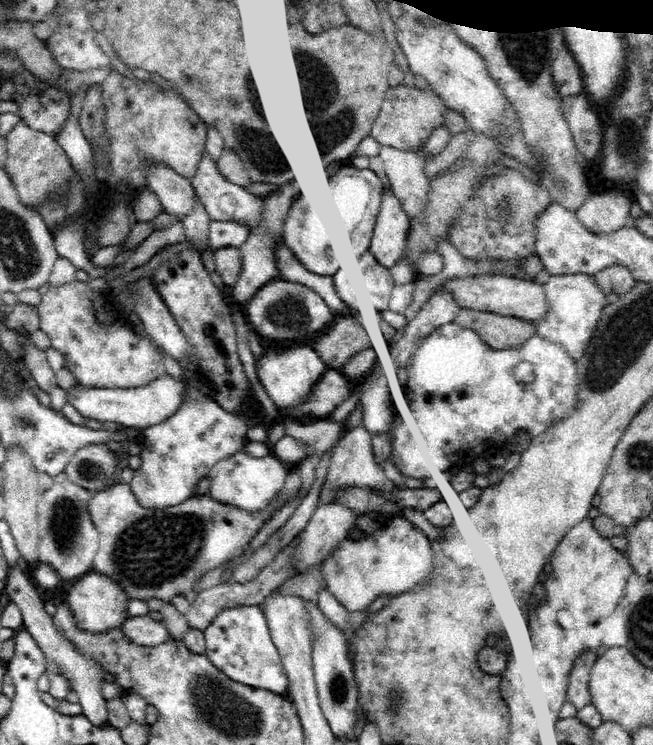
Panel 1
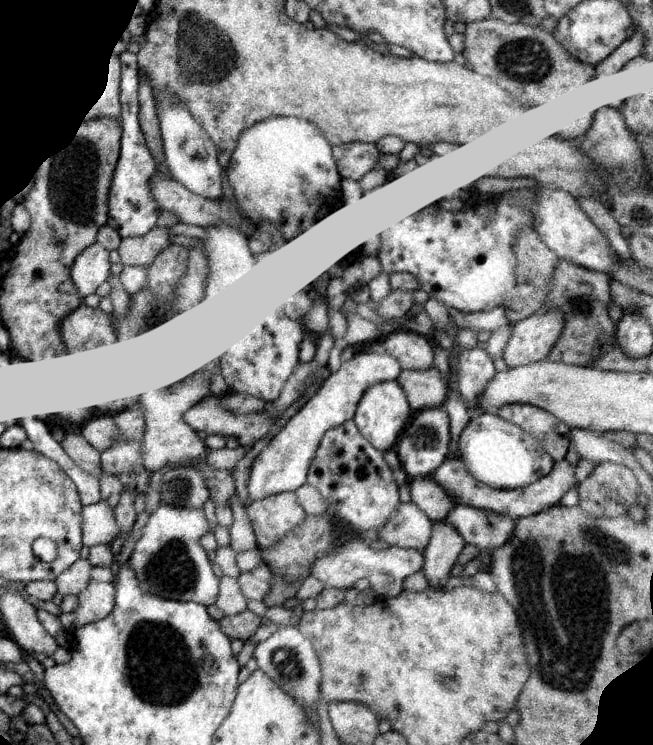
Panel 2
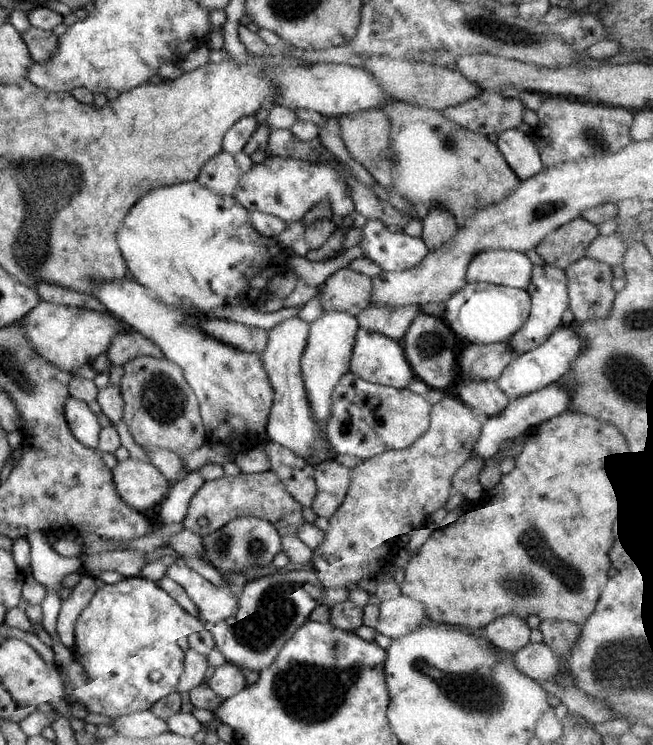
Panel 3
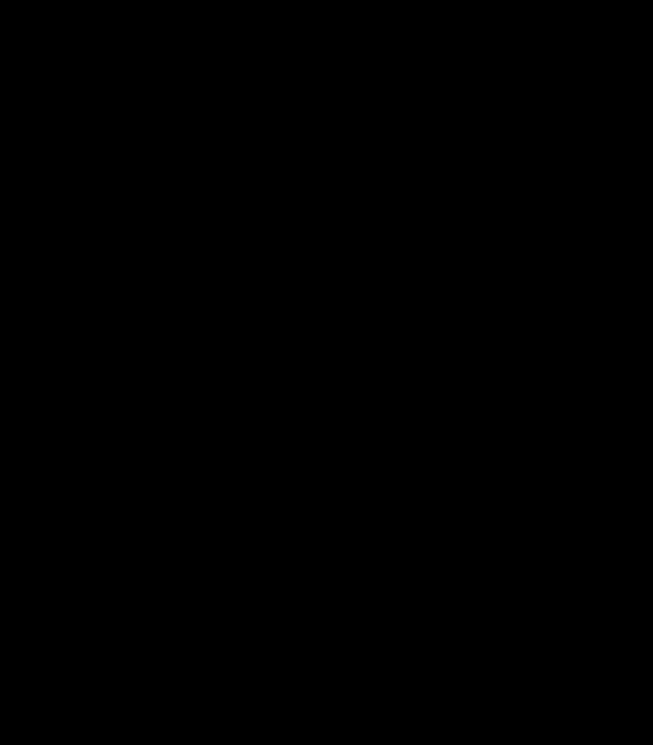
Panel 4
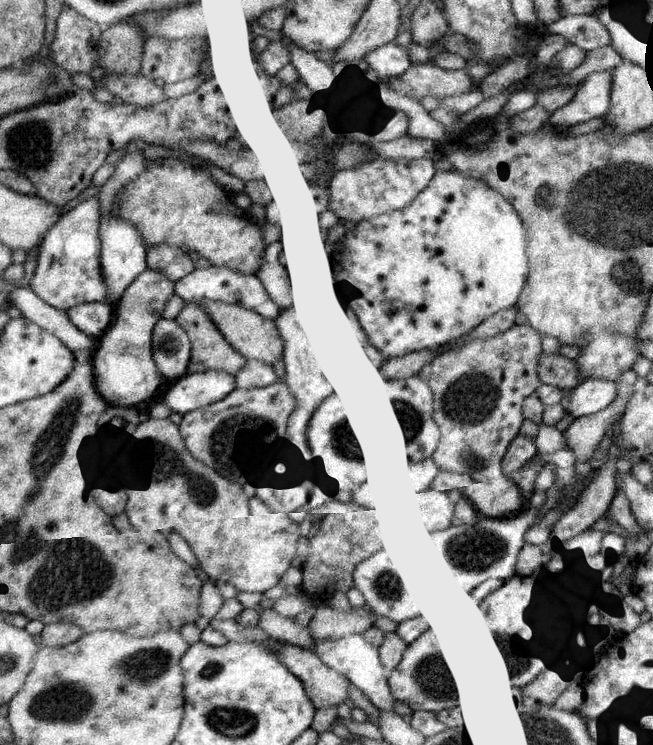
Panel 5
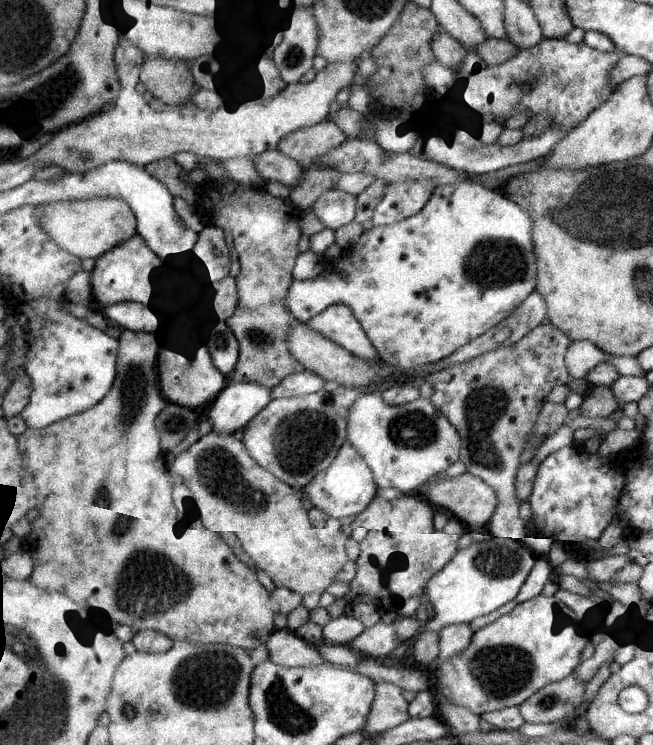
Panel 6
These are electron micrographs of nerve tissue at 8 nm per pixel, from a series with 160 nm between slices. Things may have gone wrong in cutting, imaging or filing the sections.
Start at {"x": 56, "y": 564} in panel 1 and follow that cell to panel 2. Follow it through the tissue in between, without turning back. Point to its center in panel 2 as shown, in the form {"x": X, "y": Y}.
{"x": 120, "y": 457}

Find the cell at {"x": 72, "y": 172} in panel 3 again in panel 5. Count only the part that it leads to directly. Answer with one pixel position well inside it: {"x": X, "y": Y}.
{"x": 602, "y": 211}

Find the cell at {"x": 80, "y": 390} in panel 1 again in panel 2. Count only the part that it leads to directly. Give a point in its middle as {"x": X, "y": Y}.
{"x": 282, "y": 464}

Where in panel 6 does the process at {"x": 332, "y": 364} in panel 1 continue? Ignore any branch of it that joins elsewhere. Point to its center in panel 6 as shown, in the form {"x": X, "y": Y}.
{"x": 266, "y": 230}

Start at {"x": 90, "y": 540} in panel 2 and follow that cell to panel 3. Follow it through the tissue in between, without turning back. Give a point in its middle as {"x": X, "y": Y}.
{"x": 214, "y": 604}

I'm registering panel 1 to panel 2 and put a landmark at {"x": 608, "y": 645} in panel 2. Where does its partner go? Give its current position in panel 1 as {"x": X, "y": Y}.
{"x": 298, "y": 34}

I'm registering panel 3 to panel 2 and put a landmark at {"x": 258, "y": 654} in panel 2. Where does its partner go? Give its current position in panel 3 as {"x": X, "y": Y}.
{"x": 378, "y": 629}

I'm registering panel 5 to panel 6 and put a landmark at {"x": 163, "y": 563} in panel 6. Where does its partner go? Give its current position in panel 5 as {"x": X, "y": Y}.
{"x": 89, "y": 557}

